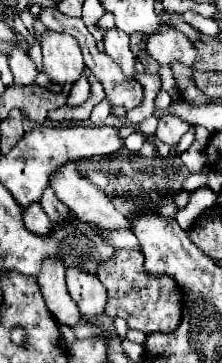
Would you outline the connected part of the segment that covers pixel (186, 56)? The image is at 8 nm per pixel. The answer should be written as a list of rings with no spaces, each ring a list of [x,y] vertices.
[[[165,27],[159,33],[149,35],[147,51],[163,67],[171,67],[171,63],[175,61],[181,61],[191,67],[197,59],[197,49],[193,47],[193,43],[173,27]]]

